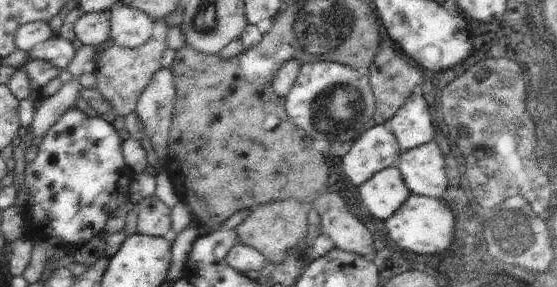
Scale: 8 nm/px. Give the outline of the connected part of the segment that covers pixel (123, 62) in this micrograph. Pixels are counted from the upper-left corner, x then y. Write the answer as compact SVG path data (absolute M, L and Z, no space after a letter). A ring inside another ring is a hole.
M151 37L145 44L134 49L113 45L102 53L94 72L97 79L96 88L105 100L109 100L115 115L127 116L136 109L139 96L149 86L155 73L162 67L161 57L167 48L166 38L156 40Z

